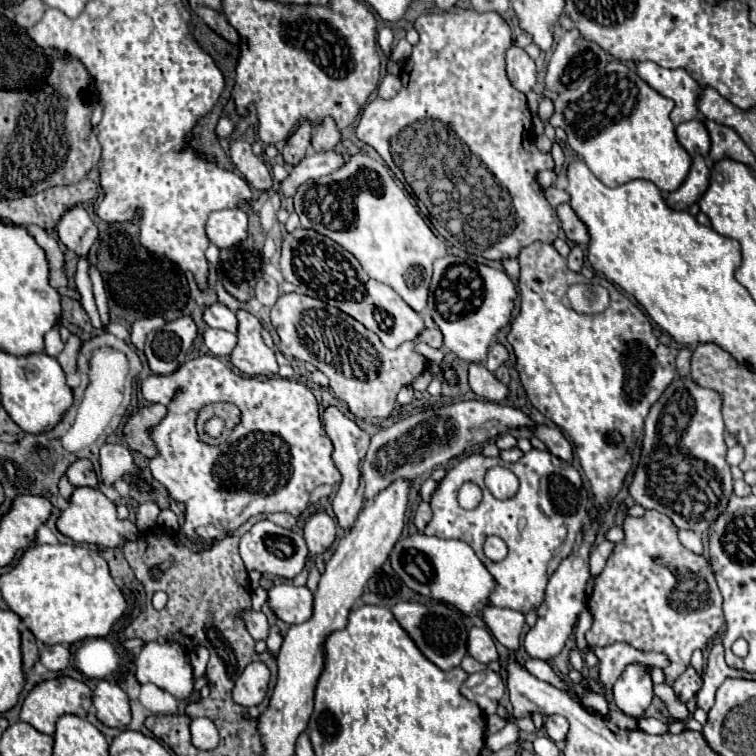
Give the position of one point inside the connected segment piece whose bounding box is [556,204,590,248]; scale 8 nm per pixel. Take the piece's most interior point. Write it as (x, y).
(575, 229)

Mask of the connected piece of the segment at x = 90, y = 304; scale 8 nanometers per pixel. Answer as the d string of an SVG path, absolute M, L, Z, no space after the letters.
M78 256L78 270L76 270L76 286L78 286L78 294L80 294L80 304L84 306L86 314L90 316L90 322L96 330L102 330L102 322L92 298L92 282L90 282L90 260L86 256Z

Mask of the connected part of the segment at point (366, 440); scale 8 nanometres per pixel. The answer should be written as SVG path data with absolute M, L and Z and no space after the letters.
M326 406L324 408L324 412L322 412L322 424L324 424L326 436L330 438L330 442L334 446L332 460L336 464L336 468L340 470L340 474L342 474L342 482L340 482L338 494L336 494L336 498L332 502L332 508L334 508L334 514L338 518L338 524L344 530L348 530L356 522L356 516L358 516L358 512L364 506L362 462L364 462L364 456L366 456L366 450L368 450L368 444L370 444L370 436L348 414L344 414L338 406Z

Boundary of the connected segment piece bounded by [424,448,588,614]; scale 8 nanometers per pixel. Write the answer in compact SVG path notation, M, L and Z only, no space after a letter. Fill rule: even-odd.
M530 450L528 454L524 454L518 462L514 464L506 464L502 458L488 458L484 454L472 454L464 460L460 460L454 468L450 468L446 472L446 476L442 478L442 482L438 484L438 490L434 492L432 500L430 500L430 506L432 506L432 520L428 522L424 534L426 536L436 536L436 538L456 538L456 540L462 540L466 542L476 554L478 558L482 560L482 564L490 570L490 574L496 578L498 582L498 588L492 592L490 596L490 606L500 606L500 608L512 608L512 610L518 610L522 614L526 614L528 610L536 610L544 598L544 588L548 584L548 562L552 560L554 552L564 544L564 540L568 538L568 534L576 536L582 532L582 526L584 526L584 520L588 518L588 494L582 486L582 478L578 474L578 470L552 456L550 452L546 450ZM492 466L504 466L508 470L512 470L518 480L520 480L520 488L516 492L514 498L510 500L496 500L492 496L492 492L486 488L484 484L484 476L486 472L492 468ZM464 482L474 482L482 488L484 492L484 500L480 502L480 506L476 506L474 510L462 510L460 504L458 504L458 490ZM488 536L498 536L506 542L508 546L508 556L500 562L492 562L484 556L482 552L482 544Z

